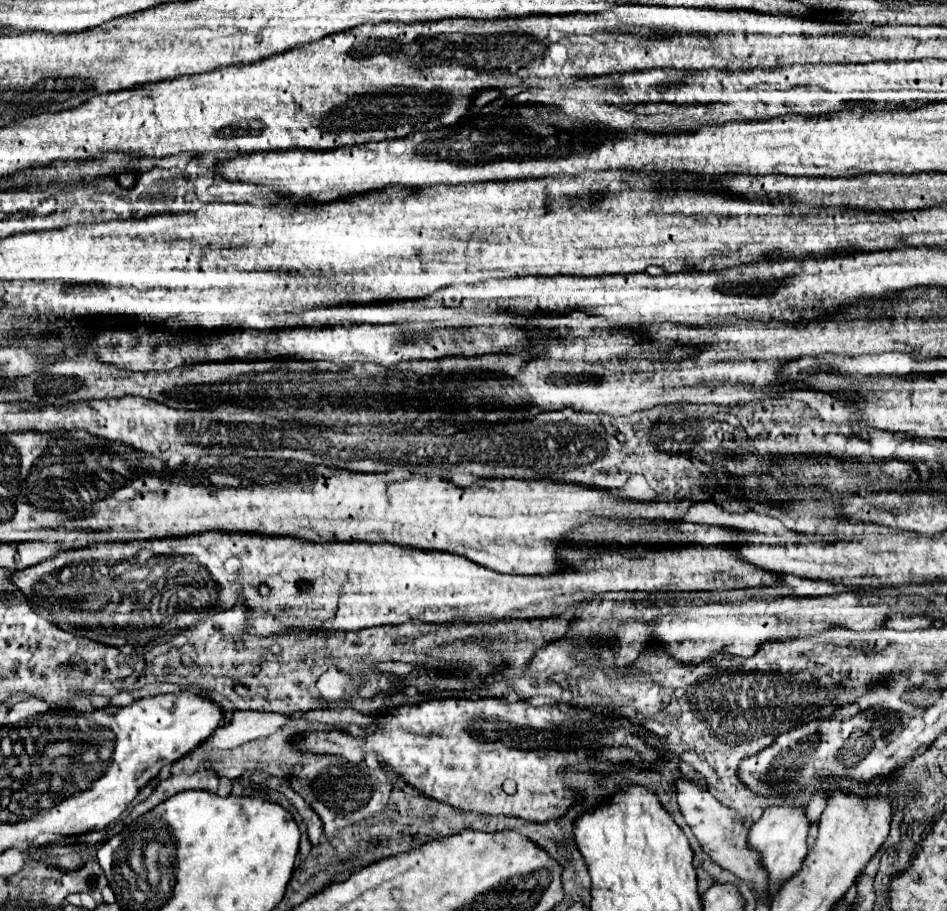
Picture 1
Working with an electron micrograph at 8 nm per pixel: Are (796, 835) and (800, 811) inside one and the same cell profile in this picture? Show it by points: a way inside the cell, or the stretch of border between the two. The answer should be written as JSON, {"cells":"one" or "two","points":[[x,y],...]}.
{"cells":"one","points":[[801,823]]}

